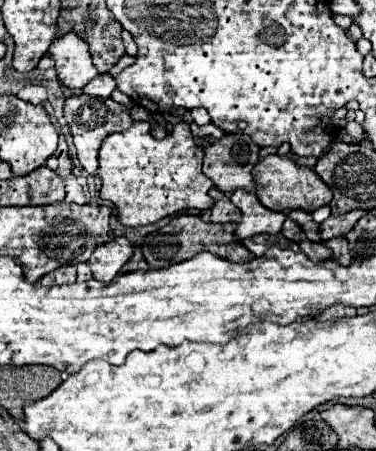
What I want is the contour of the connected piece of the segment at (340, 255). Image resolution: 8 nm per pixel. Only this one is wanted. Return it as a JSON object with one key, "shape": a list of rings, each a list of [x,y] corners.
{"shape":[[[338,237],[338,239],[324,241],[324,245],[332,249],[332,253],[334,253],[334,259],[336,259],[336,261],[342,261],[342,265],[350,265],[352,255],[350,255],[350,249],[348,249],[348,243],[344,241],[344,237],[342,237],[342,239]]]}

